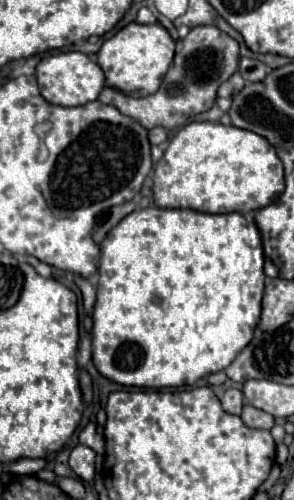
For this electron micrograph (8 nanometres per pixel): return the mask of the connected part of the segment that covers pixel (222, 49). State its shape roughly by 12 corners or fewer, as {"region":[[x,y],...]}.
{"region":[[215,25],[189,31],[157,93],[99,101],[143,127],[183,127],[239,65]]}

